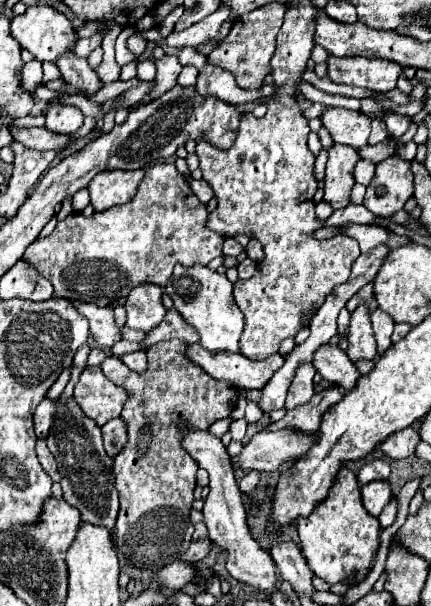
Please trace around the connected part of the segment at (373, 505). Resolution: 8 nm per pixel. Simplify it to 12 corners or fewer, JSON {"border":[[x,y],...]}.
{"border":[[388,480],[362,486],[362,502],[372,516],[380,516],[390,498]]}

